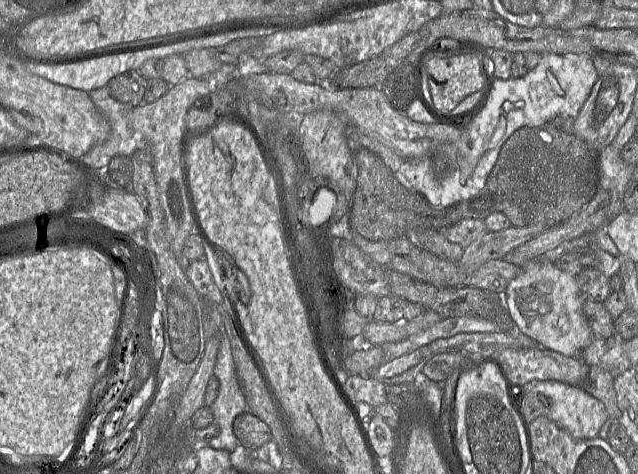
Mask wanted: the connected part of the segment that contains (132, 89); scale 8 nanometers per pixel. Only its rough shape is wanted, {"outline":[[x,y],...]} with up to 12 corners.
{"outline":[[138,70],[111,78],[116,100],[143,104],[147,79]]}

